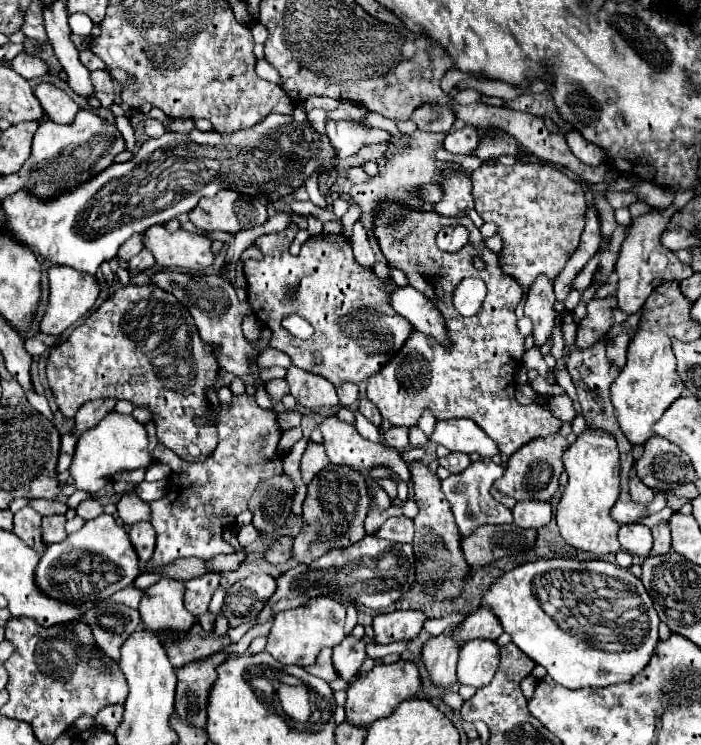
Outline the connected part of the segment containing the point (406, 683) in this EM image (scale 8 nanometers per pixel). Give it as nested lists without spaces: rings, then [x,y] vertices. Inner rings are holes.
[[[394,662],[394,664],[374,666],[374,670],[362,674],[354,684],[350,684],[348,700],[344,704],[346,720],[352,722],[352,726],[356,728],[366,728],[370,726],[370,722],[382,716],[390,716],[400,702],[412,698],[418,690],[420,690],[420,674],[412,662]]]

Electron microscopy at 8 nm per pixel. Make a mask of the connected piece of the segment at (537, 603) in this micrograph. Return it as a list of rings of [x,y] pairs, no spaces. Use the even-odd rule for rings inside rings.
[[[542,558],[526,562],[492,582],[482,594],[480,604],[498,616],[502,630],[512,636],[512,642],[526,656],[544,666],[548,676],[566,688],[600,688],[628,682],[650,662],[658,644],[658,614],[642,580],[630,570],[604,560]]]

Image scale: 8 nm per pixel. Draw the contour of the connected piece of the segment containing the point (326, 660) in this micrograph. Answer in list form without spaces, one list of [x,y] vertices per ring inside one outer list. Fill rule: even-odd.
[[[324,648],[316,660],[314,666],[306,668],[310,674],[318,676],[318,678],[324,678],[324,680],[336,680],[338,678],[338,672],[334,670],[334,664],[332,664],[332,650],[330,648]]]

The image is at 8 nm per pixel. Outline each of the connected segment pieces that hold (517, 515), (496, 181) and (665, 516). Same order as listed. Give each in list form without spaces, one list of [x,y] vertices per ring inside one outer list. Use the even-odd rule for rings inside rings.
[[[518,502],[512,510],[514,524],[520,528],[542,528],[552,520],[552,506],[550,502]]]
[[[518,162],[514,166],[484,164],[470,178],[476,212],[486,222],[494,222],[498,234],[502,234],[504,248],[498,254],[502,270],[526,288],[538,274],[554,280],[578,248],[584,230],[584,186],[572,182],[550,162]]]
[[[665,507],[660,512],[652,514],[643,519],[640,519],[640,522],[637,522],[637,523],[641,523],[648,526],[649,528],[653,528],[654,526],[657,526],[662,522],[669,521],[672,513],[673,511],[671,508]]]

